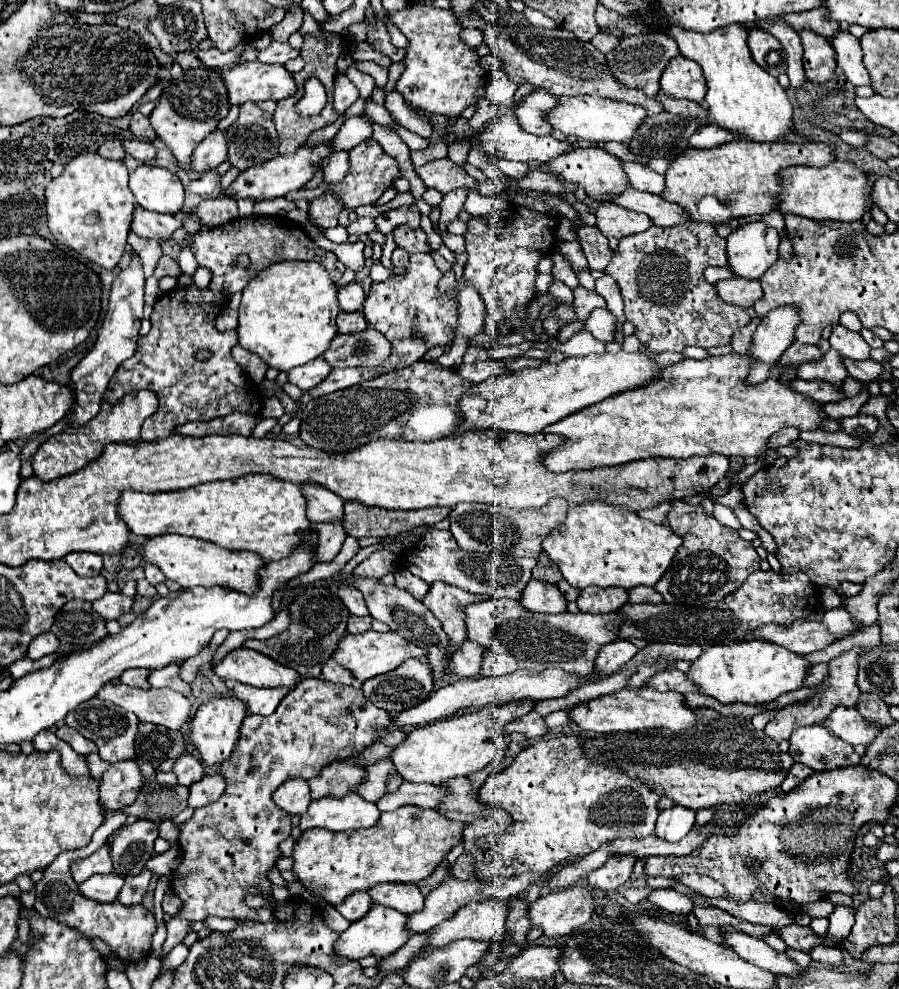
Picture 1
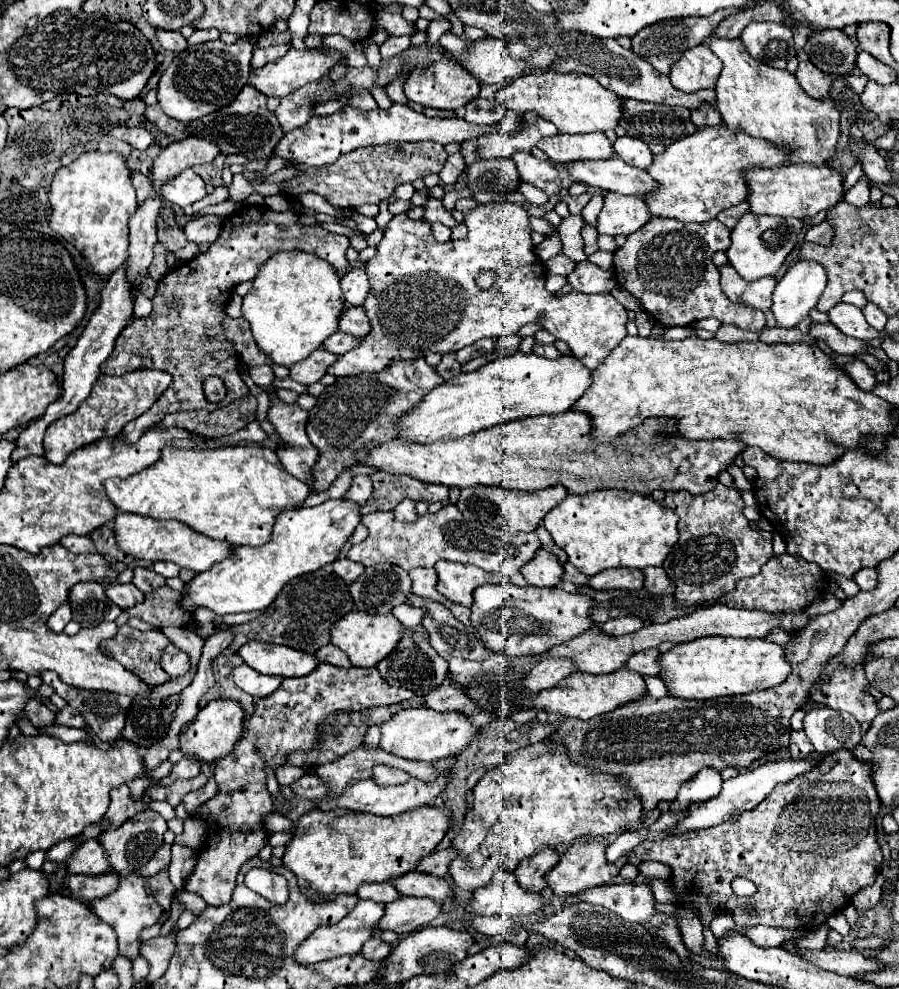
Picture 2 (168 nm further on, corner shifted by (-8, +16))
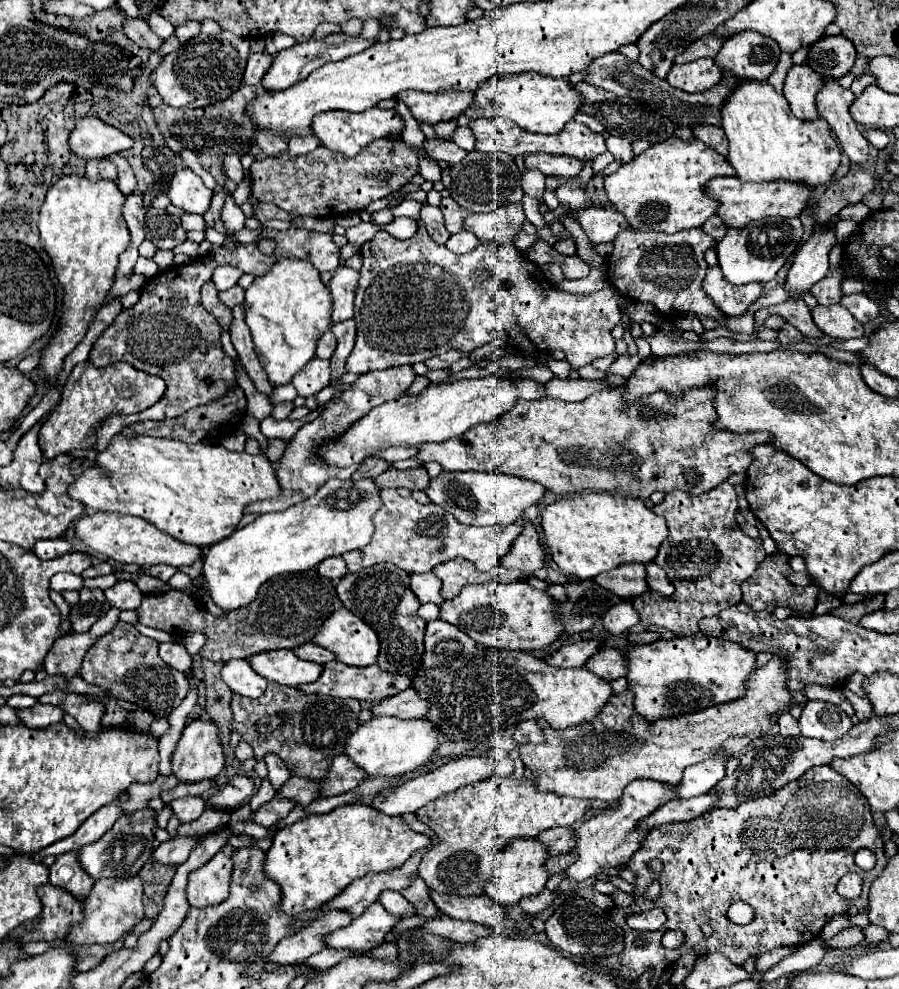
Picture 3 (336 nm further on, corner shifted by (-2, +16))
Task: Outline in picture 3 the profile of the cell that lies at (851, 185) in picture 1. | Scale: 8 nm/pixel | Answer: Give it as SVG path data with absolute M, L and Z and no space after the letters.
M721 176L709 180L707 192L721 202L717 214L731 228L743 228L751 220L761 220L769 216L795 218L805 208L809 208L813 198L813 188L807 188L805 184L791 184L791 180L773 180L771 184L747 184L737 176Z

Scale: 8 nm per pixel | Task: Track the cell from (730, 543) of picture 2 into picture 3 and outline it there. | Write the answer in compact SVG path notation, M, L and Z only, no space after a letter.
M727 480L699 496L679 490L669 492L661 504L653 506L653 512L663 516L669 526L669 536L661 544L655 564L667 572L675 592L667 598L645 592L633 600L643 626L653 624L677 636L691 636L699 630L697 622L701 618L715 616L723 608L741 602L741 582L753 576L767 554L761 546L761 538L749 538L739 530L735 520L737 510L735 486Z

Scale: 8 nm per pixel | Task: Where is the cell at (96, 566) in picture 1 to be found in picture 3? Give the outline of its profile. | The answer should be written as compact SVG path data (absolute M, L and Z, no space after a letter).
M55 538L55 540L39 540L33 548L33 554L37 554L43 560L51 560L51 558L59 558L71 550L73 550L73 544L69 540Z

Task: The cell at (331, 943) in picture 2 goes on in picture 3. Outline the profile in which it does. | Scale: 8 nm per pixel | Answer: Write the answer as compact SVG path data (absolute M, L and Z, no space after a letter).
M329 910L325 916L319 916L299 934L291 938L283 938L269 956L269 962L283 966L283 964L297 964L301 960L307 960L309 956L327 948L325 936L329 936L341 926L351 924L351 920L353 916L347 910Z

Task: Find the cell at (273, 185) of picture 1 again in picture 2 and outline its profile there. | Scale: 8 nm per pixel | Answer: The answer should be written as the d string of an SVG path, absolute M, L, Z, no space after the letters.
M393 104L389 110L375 108L369 112L363 112L353 106L345 106L335 114L311 118L303 128L297 128L285 134L275 148L275 156L283 156L291 164L301 162L307 166L325 166L325 164L333 164L343 154L349 154L353 150L367 148L367 146L395 144L395 142L421 142L421 140L431 140L445 146L449 142L461 144L463 140L471 140L473 136L481 136L481 134L511 132L519 128L523 128L523 122L521 122L521 114L517 112L505 112L505 118L497 126L481 126L481 124L465 122L463 118L427 118L425 114L419 114L413 108L403 104Z

